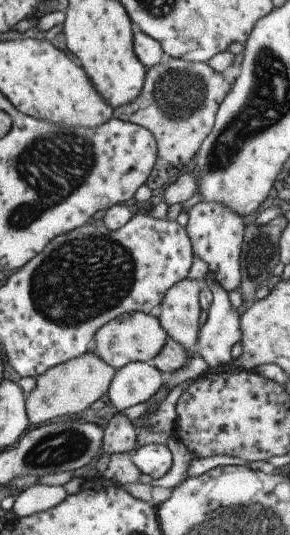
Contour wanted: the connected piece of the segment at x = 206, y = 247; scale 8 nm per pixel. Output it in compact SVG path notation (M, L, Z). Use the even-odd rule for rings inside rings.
M197 202L188 210L185 231L196 258L202 258L208 264L208 270L214 274L217 283L224 292L232 292L240 284L240 244L242 244L244 224L238 214L224 208L222 204Z

